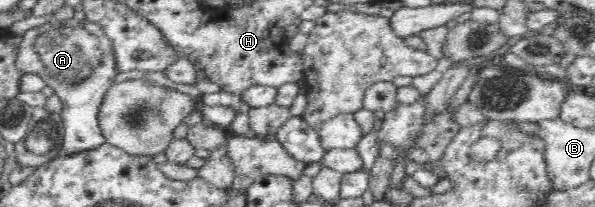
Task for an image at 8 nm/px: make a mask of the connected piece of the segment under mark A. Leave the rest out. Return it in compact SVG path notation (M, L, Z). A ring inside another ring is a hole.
M75 17L45 24L42 28L28 30L22 35L20 52L16 65L24 71L38 73L43 78L47 78L48 84L54 89L54 93L61 98L63 110L60 113L62 124L64 125L64 142L57 156L70 156L70 154L80 154L88 152L106 144L106 137L101 133L99 127L98 111L102 104L106 91L114 84L115 62L113 52L111 52L111 42L106 38L102 28L88 22L86 18L79 20Z

